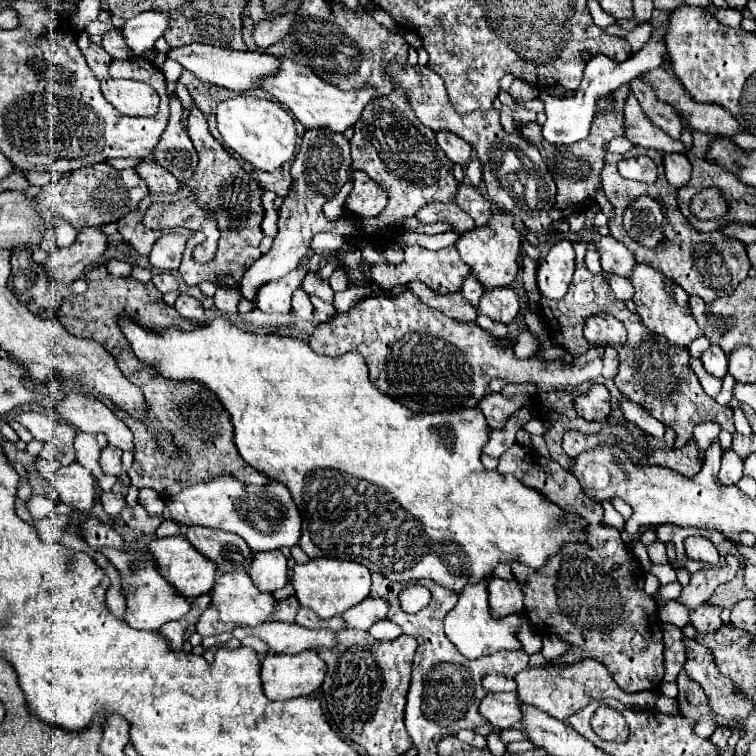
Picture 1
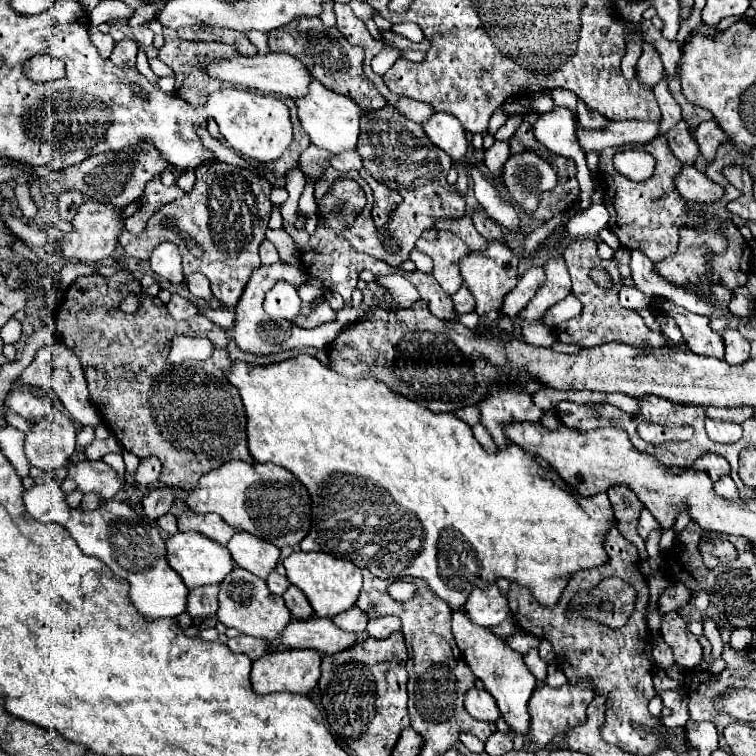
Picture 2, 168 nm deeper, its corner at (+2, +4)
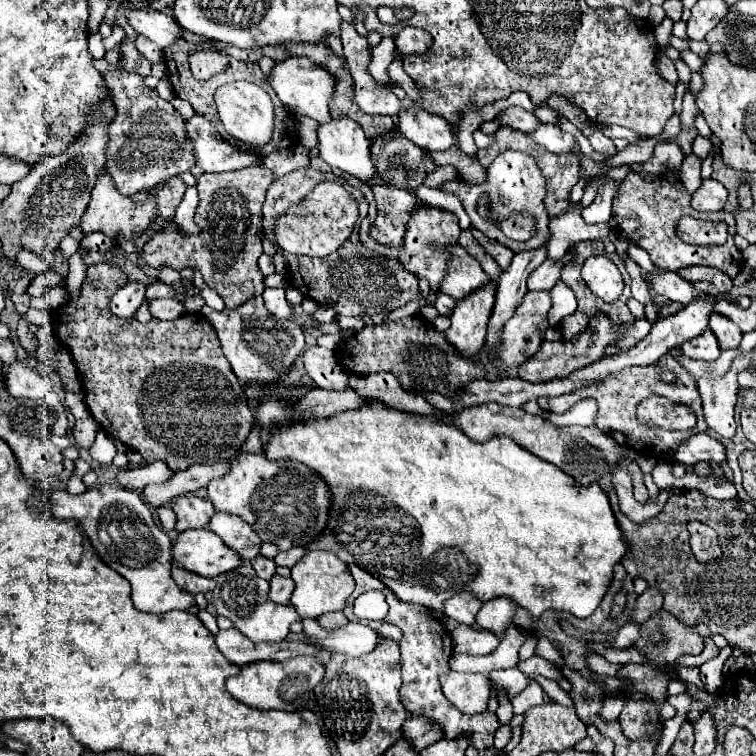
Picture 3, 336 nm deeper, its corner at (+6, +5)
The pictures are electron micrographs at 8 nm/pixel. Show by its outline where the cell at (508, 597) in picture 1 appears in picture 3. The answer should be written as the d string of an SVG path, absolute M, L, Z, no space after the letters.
M459 592L445 602L445 614L461 624L473 626L481 606L483 606L483 602L477 600L471 592Z

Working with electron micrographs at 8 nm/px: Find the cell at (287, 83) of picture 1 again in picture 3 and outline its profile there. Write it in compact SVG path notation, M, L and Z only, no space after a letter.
M349 116L331 118L327 124L319 124L319 156L333 168L357 176L361 182L373 178L375 166L371 162L371 144L365 138L363 128L349 120Z

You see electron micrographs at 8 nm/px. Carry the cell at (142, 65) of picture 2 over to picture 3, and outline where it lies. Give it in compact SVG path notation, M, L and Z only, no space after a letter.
M174 96L170 100L170 102L185 119L190 118L191 116L193 116L193 114L195 114L195 111L192 106L187 101L177 96Z

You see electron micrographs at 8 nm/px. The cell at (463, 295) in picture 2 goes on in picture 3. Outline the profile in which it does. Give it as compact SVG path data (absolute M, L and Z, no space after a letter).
M437 294L437 302L435 302L435 308L437 308L437 312L439 314L445 314L445 316L449 316L451 312L453 312L453 308L457 306L457 300L453 300L453 296L449 296L449 294Z

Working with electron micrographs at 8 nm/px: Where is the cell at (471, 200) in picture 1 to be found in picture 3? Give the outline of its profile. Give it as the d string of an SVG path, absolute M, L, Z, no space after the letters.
M471 228L471 232L473 232L473 236L477 238L477 242L481 242L481 246L493 256L493 260L505 270L505 268L509 268L509 264L511 264L511 258L513 258L513 252L509 250L509 248L505 248L505 246L501 246L501 244L497 244L495 240L489 240L483 232L477 232L475 228Z

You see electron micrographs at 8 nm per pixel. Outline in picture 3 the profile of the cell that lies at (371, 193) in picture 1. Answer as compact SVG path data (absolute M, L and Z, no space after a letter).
M373 186L371 190L377 200L377 218L369 234L379 244L401 248L409 212L421 202L415 200L415 196L411 196L407 190L399 190L391 186Z

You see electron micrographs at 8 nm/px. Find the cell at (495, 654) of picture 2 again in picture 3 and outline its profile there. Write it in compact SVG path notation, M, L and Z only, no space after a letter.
M517 668L495 670L489 674L489 682L493 684L493 688L501 688L501 692L505 692L505 696L509 700L529 686L529 678L523 672L519 672Z

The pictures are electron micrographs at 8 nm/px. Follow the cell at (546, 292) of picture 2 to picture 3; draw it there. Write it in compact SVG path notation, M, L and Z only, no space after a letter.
M527 292L513 318L507 320L503 328L503 346L499 350L499 360L507 370L517 368L539 350L547 330L549 308L551 292Z

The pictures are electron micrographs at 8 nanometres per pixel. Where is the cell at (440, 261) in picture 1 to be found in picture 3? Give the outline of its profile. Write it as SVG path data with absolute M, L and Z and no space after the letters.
M459 244L449 248L449 256L453 256L453 260L449 260L449 272L445 272L445 280L441 280L441 292L461 300L489 282L489 276L479 270L477 260Z

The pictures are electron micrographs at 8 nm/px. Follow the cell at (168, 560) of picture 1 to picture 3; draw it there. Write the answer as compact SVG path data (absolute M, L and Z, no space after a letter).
M207 528L181 532L173 544L171 556L173 564L179 568L205 578L215 578L241 566L239 554L225 546L223 540Z

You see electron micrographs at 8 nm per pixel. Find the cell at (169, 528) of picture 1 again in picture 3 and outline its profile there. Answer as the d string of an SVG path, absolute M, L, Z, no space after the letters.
M161 506L161 508L157 508L157 514L159 514L161 528L163 528L165 532L169 532L169 530L175 528L175 512L173 512L169 506Z

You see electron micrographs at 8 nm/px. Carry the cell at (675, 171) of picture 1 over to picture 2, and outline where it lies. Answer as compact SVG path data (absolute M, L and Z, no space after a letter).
M683 167L683 171L677 175L675 181L681 197L691 203L715 203L725 195L725 189L713 181L709 181L703 173L699 173L695 167Z

